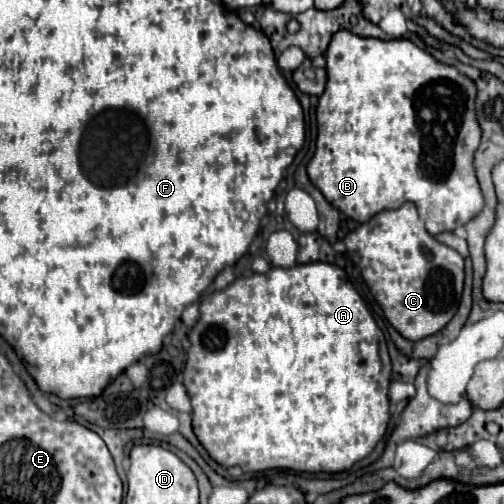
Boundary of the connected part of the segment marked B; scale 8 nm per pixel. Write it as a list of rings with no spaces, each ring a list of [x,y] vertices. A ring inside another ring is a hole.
[[[340,31],[340,33],[336,33],[336,37],[332,37],[330,47],[328,47],[324,57],[326,57],[328,85],[326,85],[326,91],[320,95],[320,103],[318,103],[318,109],[316,109],[316,119],[318,119],[316,153],[312,157],[312,161],[308,163],[308,177],[324,193],[324,197],[328,197],[328,201],[332,201],[332,205],[336,205],[336,209],[340,209],[346,217],[360,221],[360,223],[372,219],[376,213],[380,213],[384,209],[398,209],[400,205],[404,205],[404,201],[410,201],[410,203],[416,205],[418,213],[422,215],[424,225],[426,225],[430,235],[454,231],[456,227],[466,225],[472,217],[476,217],[484,209],[484,195],[480,191],[480,183],[478,183],[476,169],[474,169],[474,153],[476,153],[476,149],[480,147],[480,141],[482,141],[482,127],[476,119],[476,103],[474,103],[476,95],[478,95],[476,83],[470,77],[462,75],[456,67],[440,63],[430,53],[416,47],[410,39],[382,41],[382,39],[374,39],[374,37],[360,37],[360,35],[354,35],[350,31]],[[438,83],[452,83],[448,87],[452,91],[452,93],[448,93],[450,97],[446,97],[446,95],[436,97],[432,93],[432,89]]]

